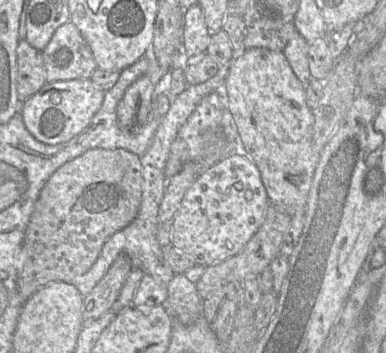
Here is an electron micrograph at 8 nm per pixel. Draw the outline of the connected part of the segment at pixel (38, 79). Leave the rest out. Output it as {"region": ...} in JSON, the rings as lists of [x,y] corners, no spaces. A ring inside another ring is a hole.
{"region":[[[20,39],[17,45],[17,94],[20,105],[46,83],[42,52]]]}

